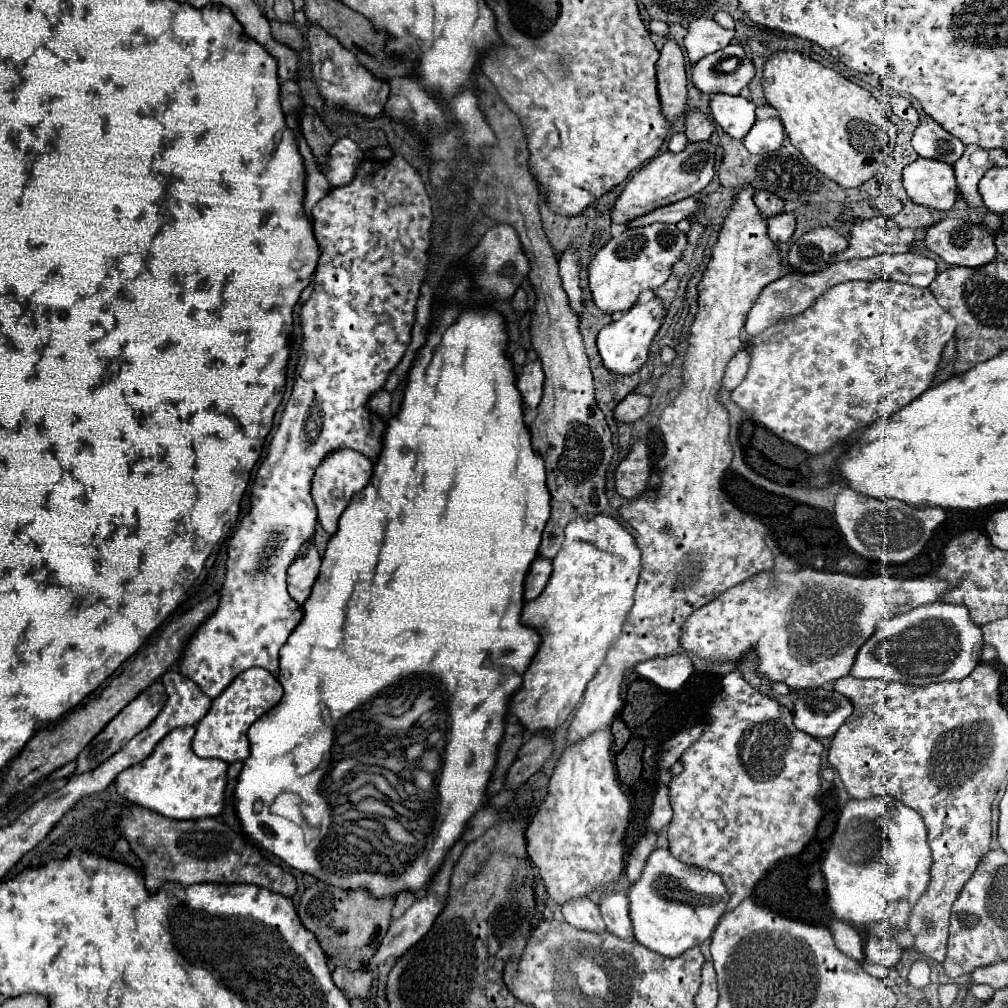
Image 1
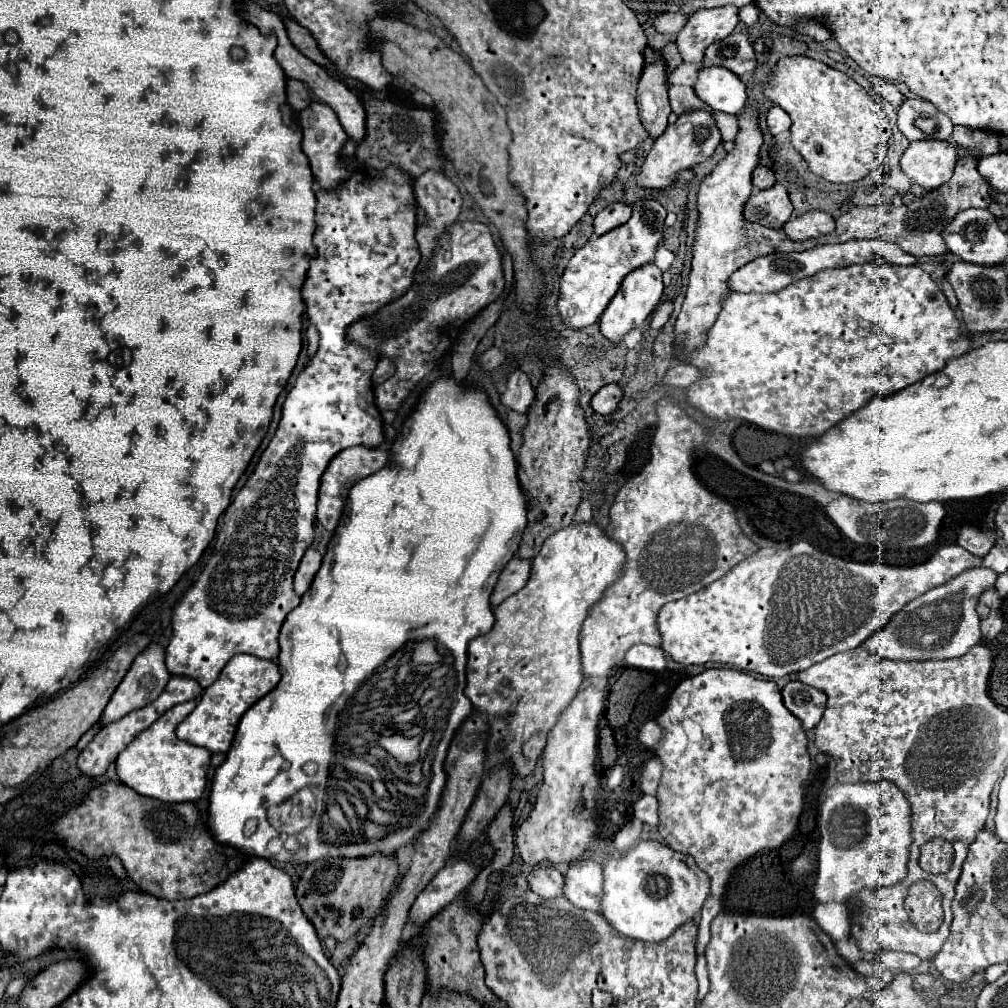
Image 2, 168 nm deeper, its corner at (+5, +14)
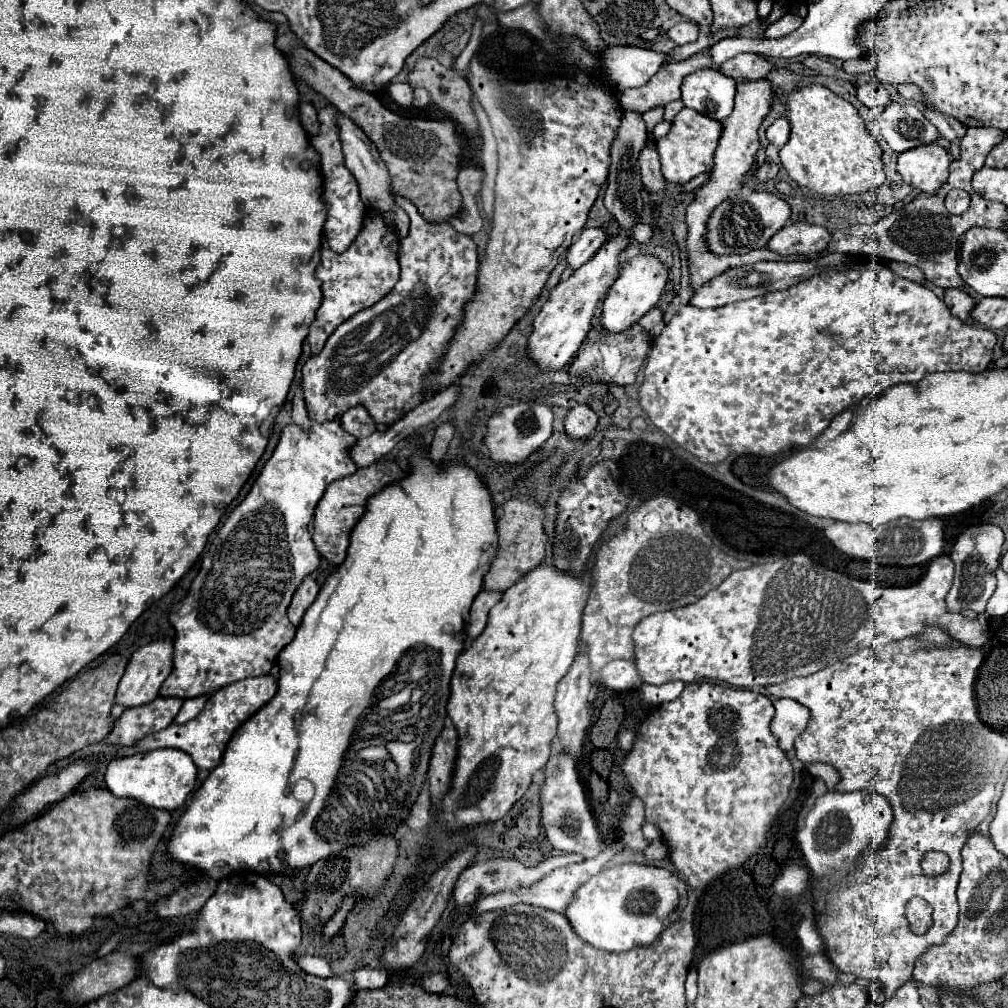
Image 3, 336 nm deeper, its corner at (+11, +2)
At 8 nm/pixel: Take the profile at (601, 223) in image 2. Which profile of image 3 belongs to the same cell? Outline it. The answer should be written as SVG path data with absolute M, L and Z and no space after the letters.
M585 228L577 240L571 244L571 248L567 250L565 258L567 258L567 268L569 270L577 270L579 266L583 266L585 262L589 262L593 258L593 254L597 254L597 250L607 242L607 236L601 228Z

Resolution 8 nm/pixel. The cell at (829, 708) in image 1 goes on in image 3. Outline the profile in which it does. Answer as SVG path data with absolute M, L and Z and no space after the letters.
M773 700L775 716L771 720L771 732L777 738L777 746L789 752L795 738L805 730L809 722L809 710L795 700Z

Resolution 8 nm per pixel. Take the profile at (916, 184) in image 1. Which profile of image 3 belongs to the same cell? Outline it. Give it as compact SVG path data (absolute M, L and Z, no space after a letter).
M933 142L899 154L897 172L913 188L933 194L945 184L949 176L949 164L951 154L947 152L947 148Z

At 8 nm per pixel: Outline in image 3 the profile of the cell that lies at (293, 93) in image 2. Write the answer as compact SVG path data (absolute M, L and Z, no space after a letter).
M299 104L299 112L301 112L301 124L303 124L303 128L309 132L309 136L317 136L319 134L317 110L311 104Z

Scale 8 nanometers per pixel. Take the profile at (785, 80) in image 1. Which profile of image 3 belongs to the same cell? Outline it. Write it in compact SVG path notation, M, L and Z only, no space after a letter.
M813 84L789 94L787 100L787 118L791 122L791 138L779 150L779 158L787 174L801 186L809 188L821 196L845 196L845 194L863 194L885 182L881 146L871 138L867 124L857 114L857 110L843 98L835 96L825 86Z

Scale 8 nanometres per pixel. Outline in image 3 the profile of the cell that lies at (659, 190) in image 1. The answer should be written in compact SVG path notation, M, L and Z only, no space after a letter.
M683 108L675 120L671 122L671 130L667 136L657 140L657 152L661 158L661 172L667 182L683 184L695 178L697 174L713 170L713 152L717 148L721 136L721 122L713 118L705 118L703 114Z

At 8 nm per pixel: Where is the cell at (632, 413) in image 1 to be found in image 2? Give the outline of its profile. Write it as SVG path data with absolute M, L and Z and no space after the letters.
M607 384L603 386L591 400L591 408L597 414L611 414L617 410L619 402L623 398L623 390L619 384Z

